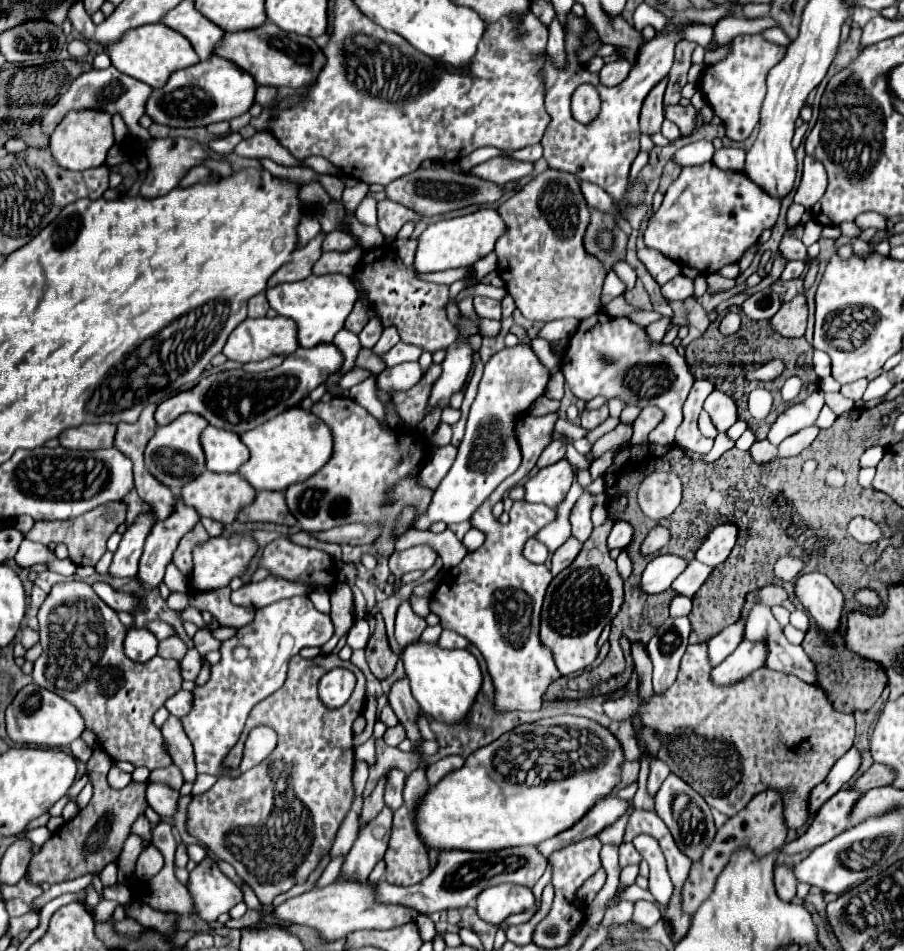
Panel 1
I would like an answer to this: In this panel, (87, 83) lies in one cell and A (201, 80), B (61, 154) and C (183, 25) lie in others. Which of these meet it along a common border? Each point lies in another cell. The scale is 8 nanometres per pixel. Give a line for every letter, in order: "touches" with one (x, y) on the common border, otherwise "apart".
A: touches (147, 99)
B: touches (79, 110)
C: apart

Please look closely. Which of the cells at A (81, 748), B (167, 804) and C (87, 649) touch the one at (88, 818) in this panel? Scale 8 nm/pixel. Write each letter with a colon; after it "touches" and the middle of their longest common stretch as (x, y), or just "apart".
A: touches (90, 756)
B: touches (145, 795)
C: touches (104, 750)

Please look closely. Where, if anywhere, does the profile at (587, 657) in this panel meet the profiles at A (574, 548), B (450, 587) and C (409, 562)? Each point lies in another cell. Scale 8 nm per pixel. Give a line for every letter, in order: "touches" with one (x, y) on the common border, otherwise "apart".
A: touches (571, 563)
B: touches (539, 631)
C: apart

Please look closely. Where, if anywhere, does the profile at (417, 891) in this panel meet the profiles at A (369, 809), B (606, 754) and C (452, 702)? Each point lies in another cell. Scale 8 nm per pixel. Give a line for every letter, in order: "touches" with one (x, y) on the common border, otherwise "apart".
A: apart
B: touches (488, 850)
C: apart

